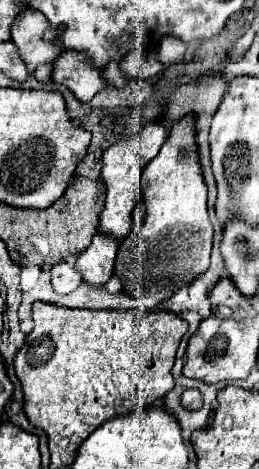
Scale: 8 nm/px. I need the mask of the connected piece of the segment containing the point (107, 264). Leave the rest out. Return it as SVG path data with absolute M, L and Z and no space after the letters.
M94 234L92 244L76 256L76 268L84 276L88 284L106 284L108 276L114 272L114 260L118 252L116 238L108 238L108 234Z

